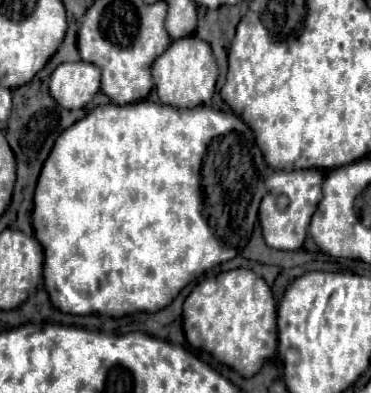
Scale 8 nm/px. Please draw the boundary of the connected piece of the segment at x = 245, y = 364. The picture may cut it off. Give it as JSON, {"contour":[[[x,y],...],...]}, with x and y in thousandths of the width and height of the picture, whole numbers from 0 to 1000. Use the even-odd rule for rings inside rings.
{"contour":[[[644,679],[542,715],[509,746],[493,771],[493,837],[515,883],[569,898],[650,959],[682,959],[747,888],[747,776],[714,710]]]}

